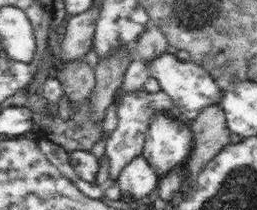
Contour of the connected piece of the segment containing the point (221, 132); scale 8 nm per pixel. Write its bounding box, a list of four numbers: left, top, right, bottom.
[184,103,232,177]

